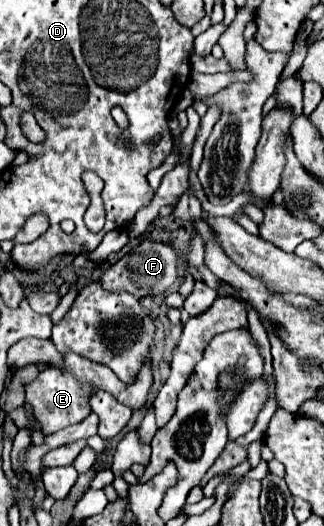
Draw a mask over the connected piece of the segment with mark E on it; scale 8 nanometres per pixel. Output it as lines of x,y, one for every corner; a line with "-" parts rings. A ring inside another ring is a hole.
66,353
64,357
64,369
60,369
58,365
50,365
50,363
36,363
38,367
38,377
30,383
24,383
24,393
26,393
26,403
32,407
34,419
40,423
42,433
50,435
56,433
68,425
74,423
82,423
90,413
90,397
94,395
96,389
102,389
106,393
110,393
118,403
130,407
130,409
142,409
148,401
150,395
150,387
152,387
152,355
146,355
144,367
140,369
140,373
136,375
134,383
122,383
112,369
104,367
102,363
94,363
88,361
86,357
80,357
76,353

